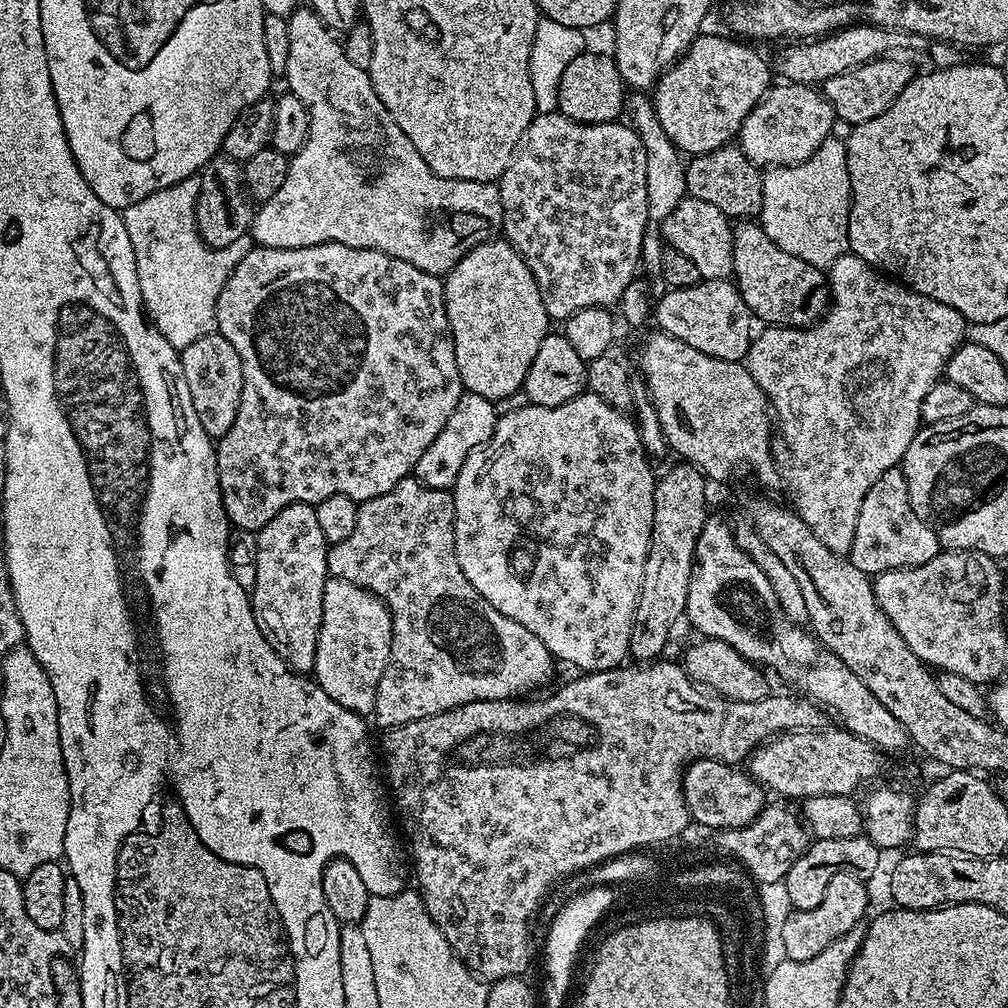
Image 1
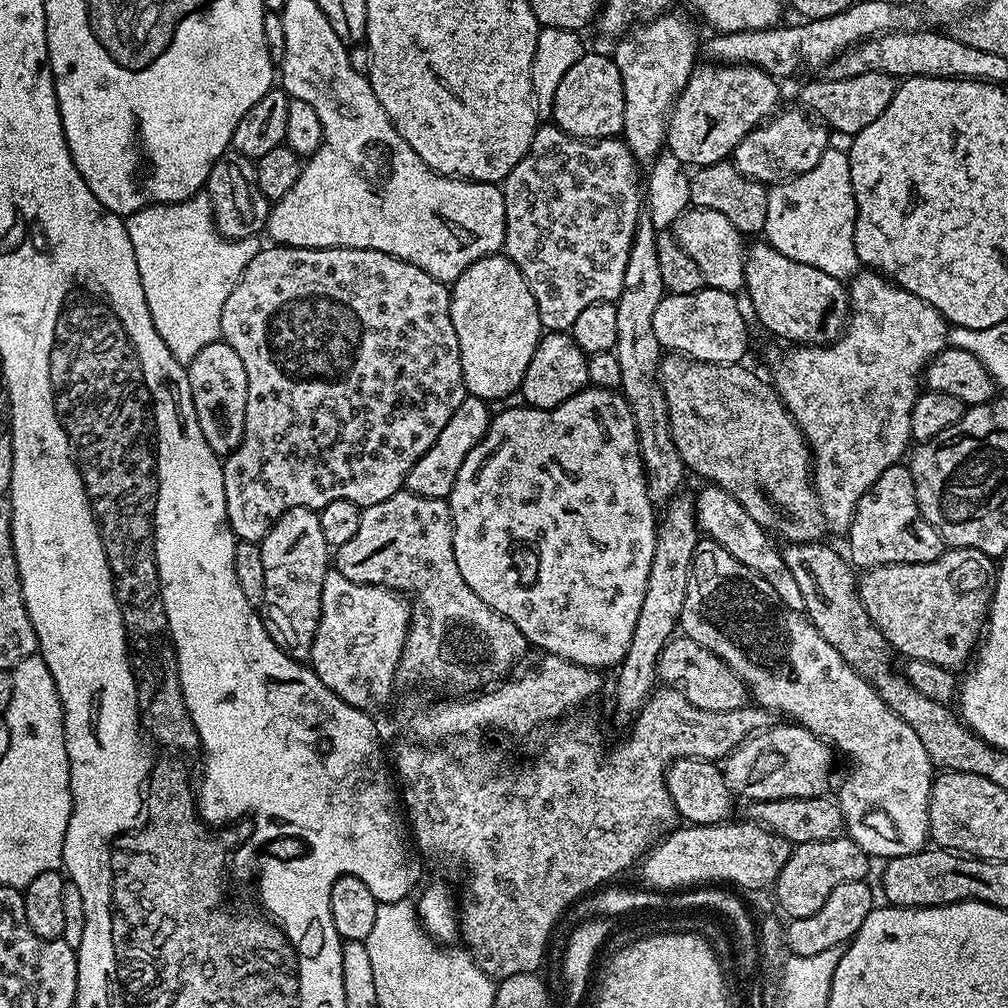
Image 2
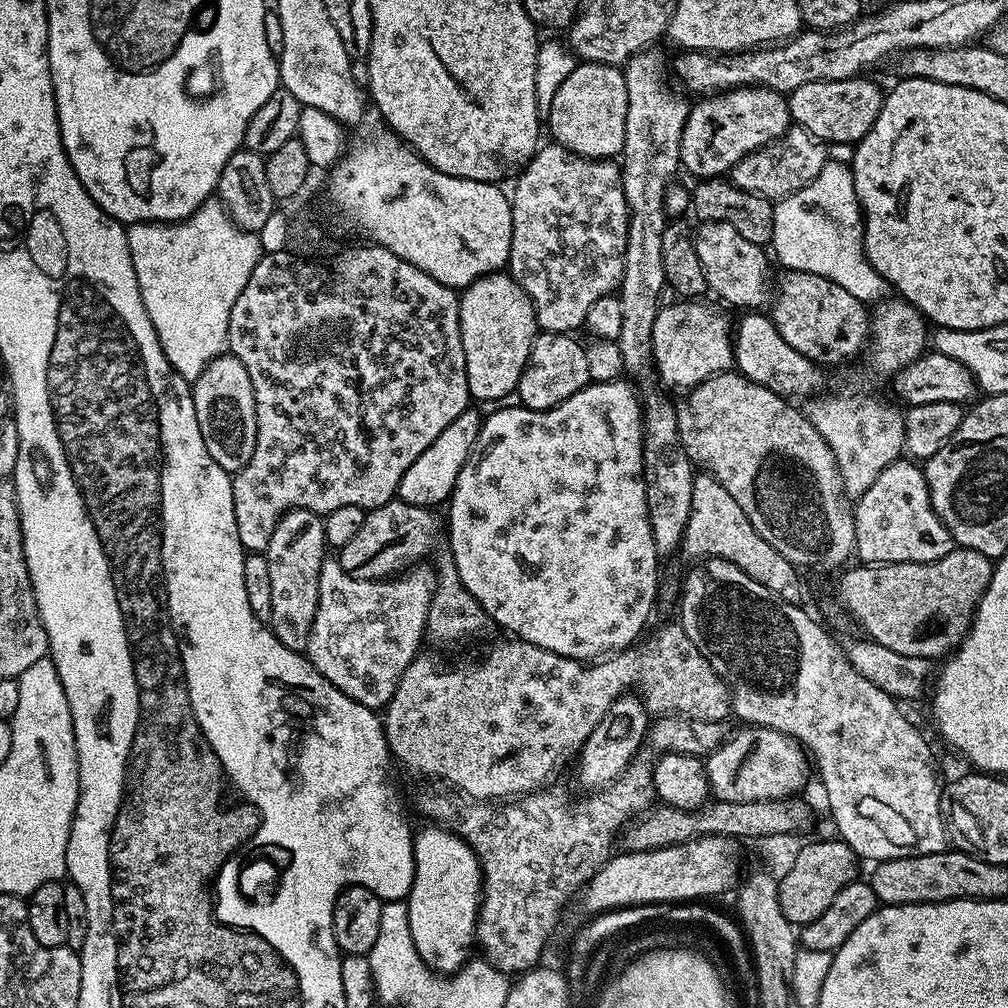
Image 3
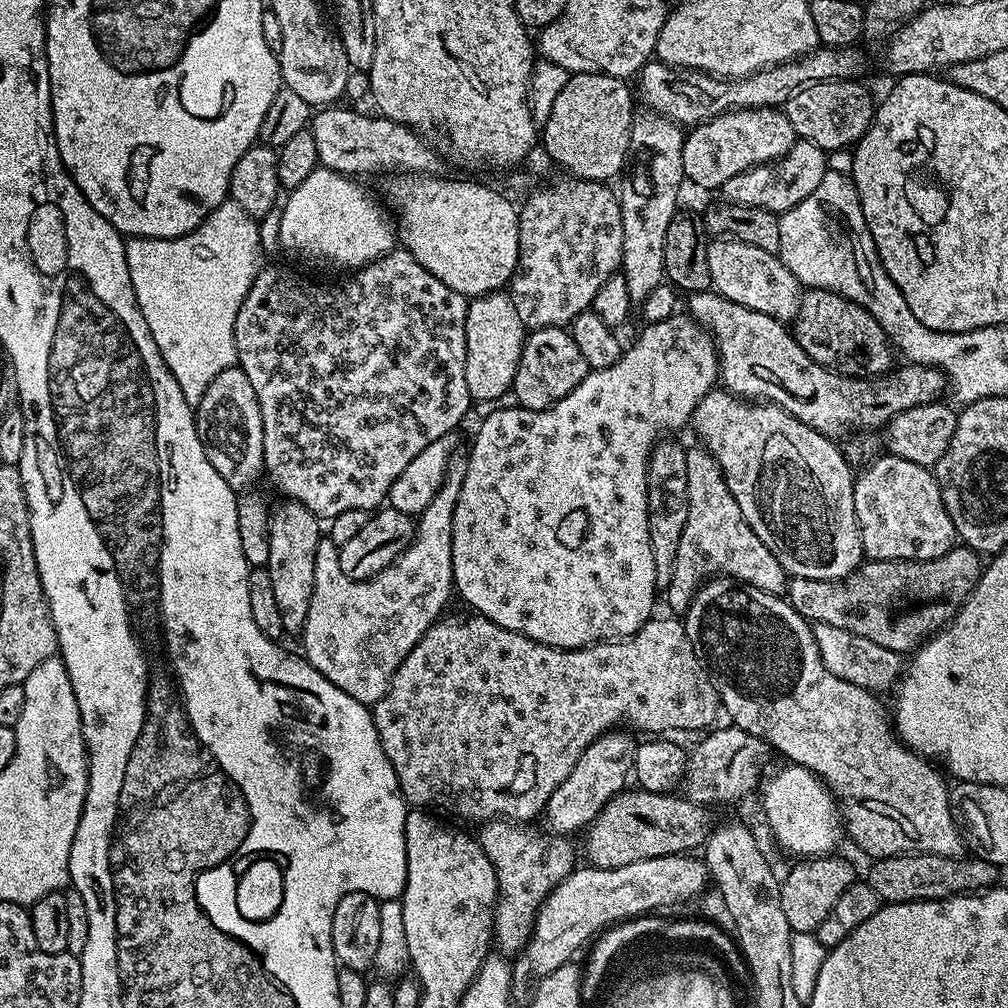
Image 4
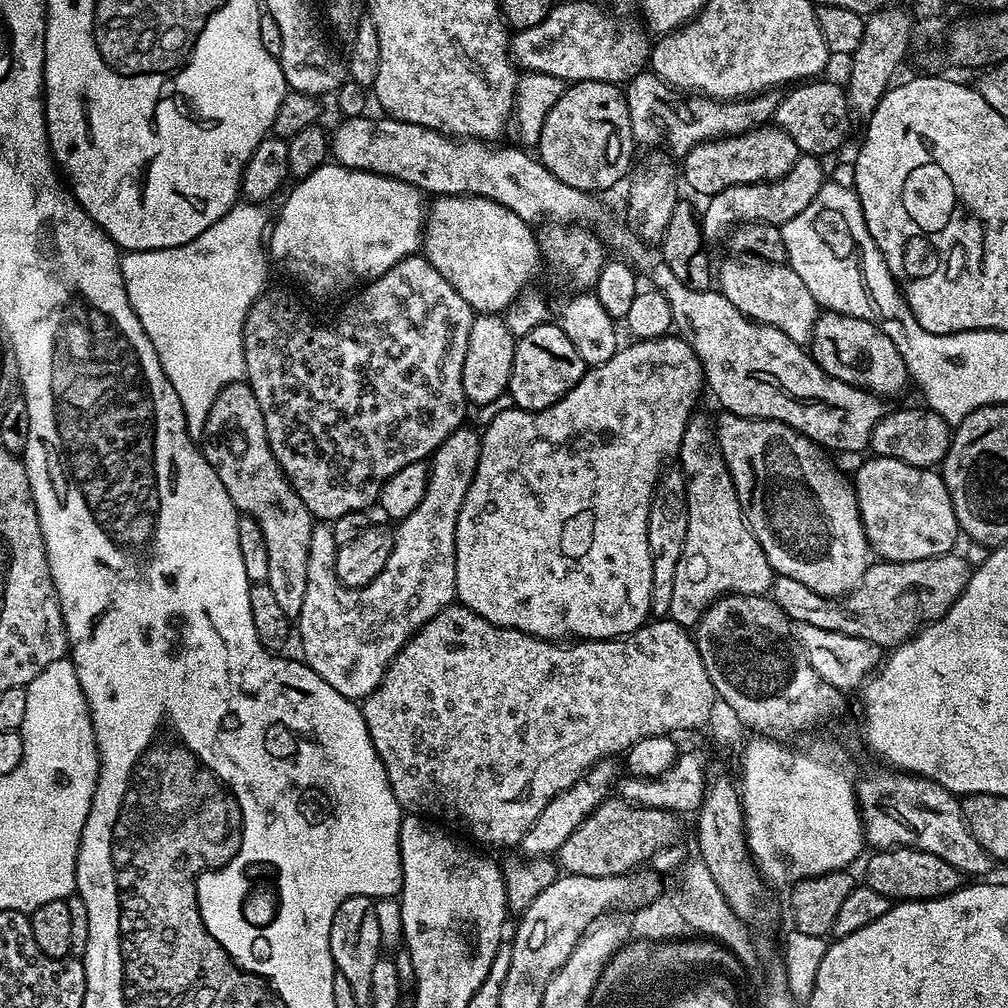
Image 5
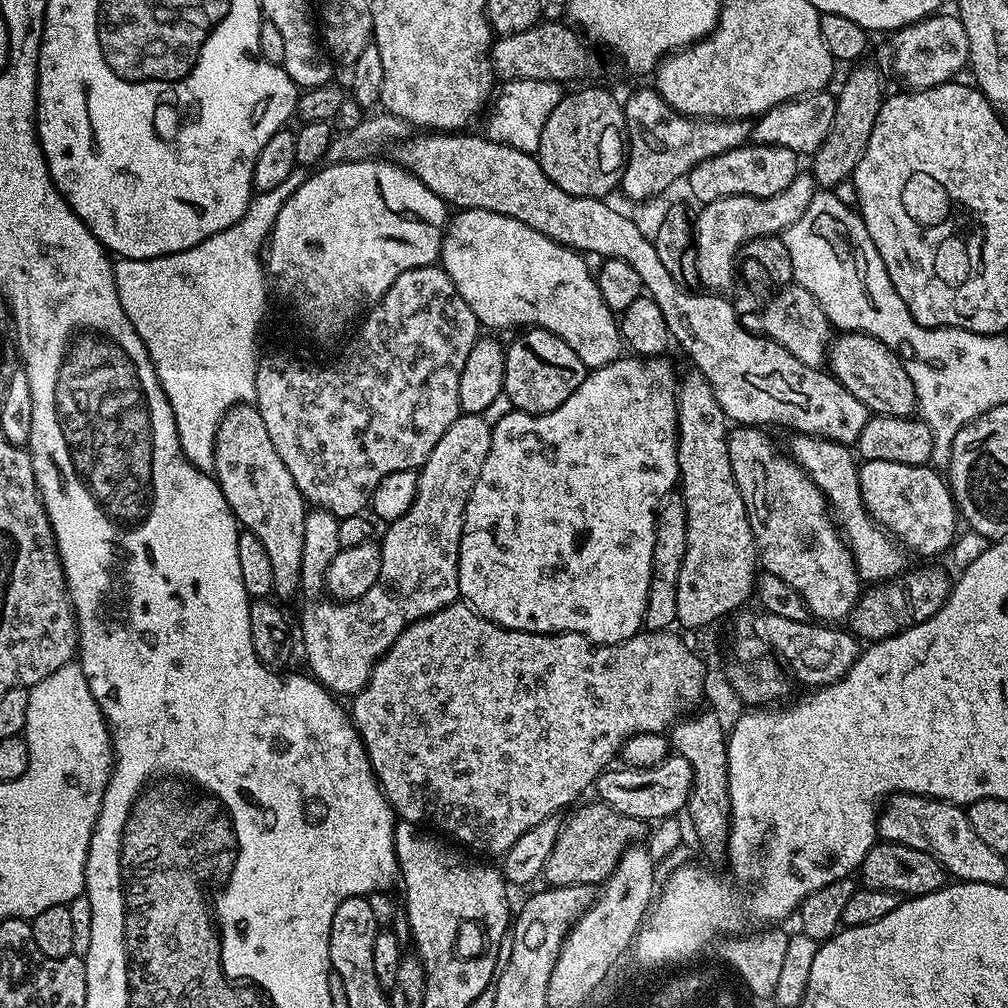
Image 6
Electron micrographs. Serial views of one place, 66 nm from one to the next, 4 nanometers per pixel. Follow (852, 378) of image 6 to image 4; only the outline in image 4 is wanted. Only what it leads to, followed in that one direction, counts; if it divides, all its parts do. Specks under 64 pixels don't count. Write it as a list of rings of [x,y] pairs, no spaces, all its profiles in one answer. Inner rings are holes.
[[[825,288],[805,291],[796,311],[794,335],[798,346],[823,368],[857,378],[880,378],[893,367],[894,348],[884,327],[862,306]]]

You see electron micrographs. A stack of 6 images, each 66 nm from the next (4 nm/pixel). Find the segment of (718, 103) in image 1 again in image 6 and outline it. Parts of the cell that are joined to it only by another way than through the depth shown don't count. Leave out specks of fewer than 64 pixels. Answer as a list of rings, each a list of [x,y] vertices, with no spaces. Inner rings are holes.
[[[749,142],[695,164],[688,171],[686,183],[692,191],[693,198],[697,200],[697,205],[700,206],[727,196],[770,198],[774,194],[782,194],[782,190],[786,190],[786,186],[794,182],[798,171],[796,160],[798,160],[797,153],[790,151],[789,148]]]

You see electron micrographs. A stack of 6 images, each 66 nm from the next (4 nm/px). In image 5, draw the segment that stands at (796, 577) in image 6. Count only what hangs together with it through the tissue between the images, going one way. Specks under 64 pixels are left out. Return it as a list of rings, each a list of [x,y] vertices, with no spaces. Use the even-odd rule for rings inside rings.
[[[721,411],[719,415],[720,417],[715,417],[714,420],[716,441],[722,450],[722,458],[726,462],[726,466],[732,475],[732,481],[734,482],[736,493],[740,499],[740,507],[743,508],[748,524],[752,528],[752,533],[758,538],[758,542],[770,562],[773,573],[775,573],[776,576],[794,578],[795,581],[802,582],[802,586],[810,586],[810,590],[814,590],[814,594],[839,598],[845,596],[848,592],[852,592],[862,582],[862,578],[866,574],[870,563],[868,539],[866,538],[864,527],[860,521],[860,511],[856,505],[856,493],[853,485],[849,483],[849,481],[847,484],[847,482],[828,465],[828,460],[824,457],[827,455],[822,451],[819,444],[816,444],[810,438],[806,438],[800,432],[795,432],[790,426],[786,426],[777,420],[755,420],[754,418],[739,416],[733,412]]]

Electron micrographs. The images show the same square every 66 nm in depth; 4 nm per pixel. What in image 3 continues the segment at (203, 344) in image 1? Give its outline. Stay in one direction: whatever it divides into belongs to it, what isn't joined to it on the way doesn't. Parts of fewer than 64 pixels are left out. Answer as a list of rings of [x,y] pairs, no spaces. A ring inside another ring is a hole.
[[[225,354],[214,358],[202,370],[202,374],[191,385],[192,401],[198,418],[198,430],[202,430],[202,442],[206,442],[206,450],[214,454],[220,452],[241,452],[245,457],[254,454],[256,445],[256,403],[254,402],[254,386],[250,386],[250,374],[246,374],[246,366],[238,362],[238,358]]]

